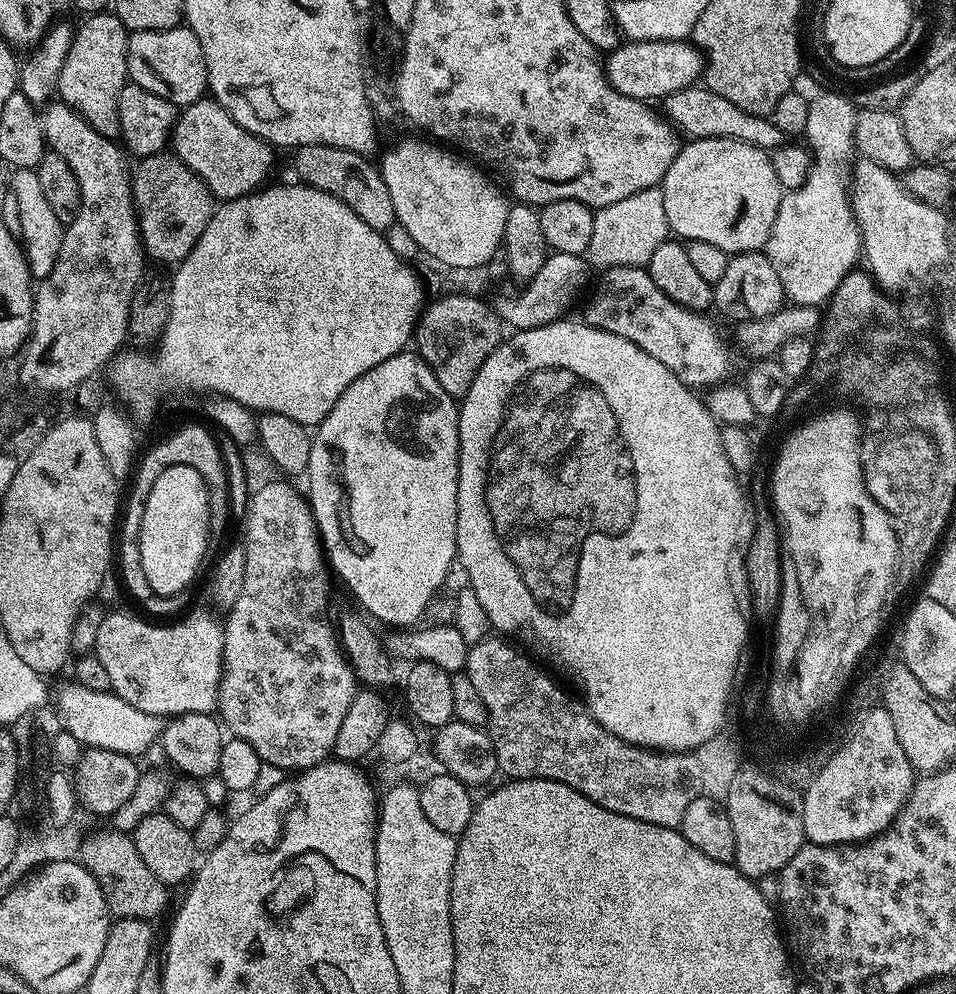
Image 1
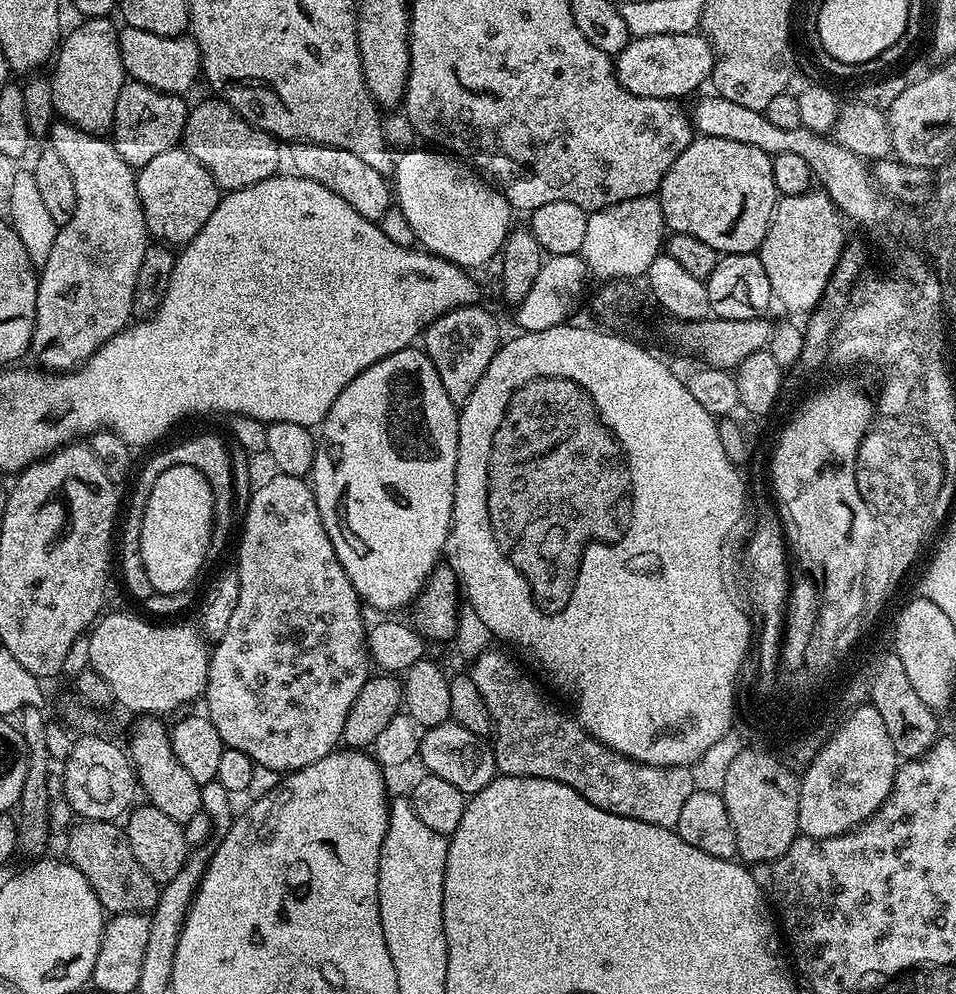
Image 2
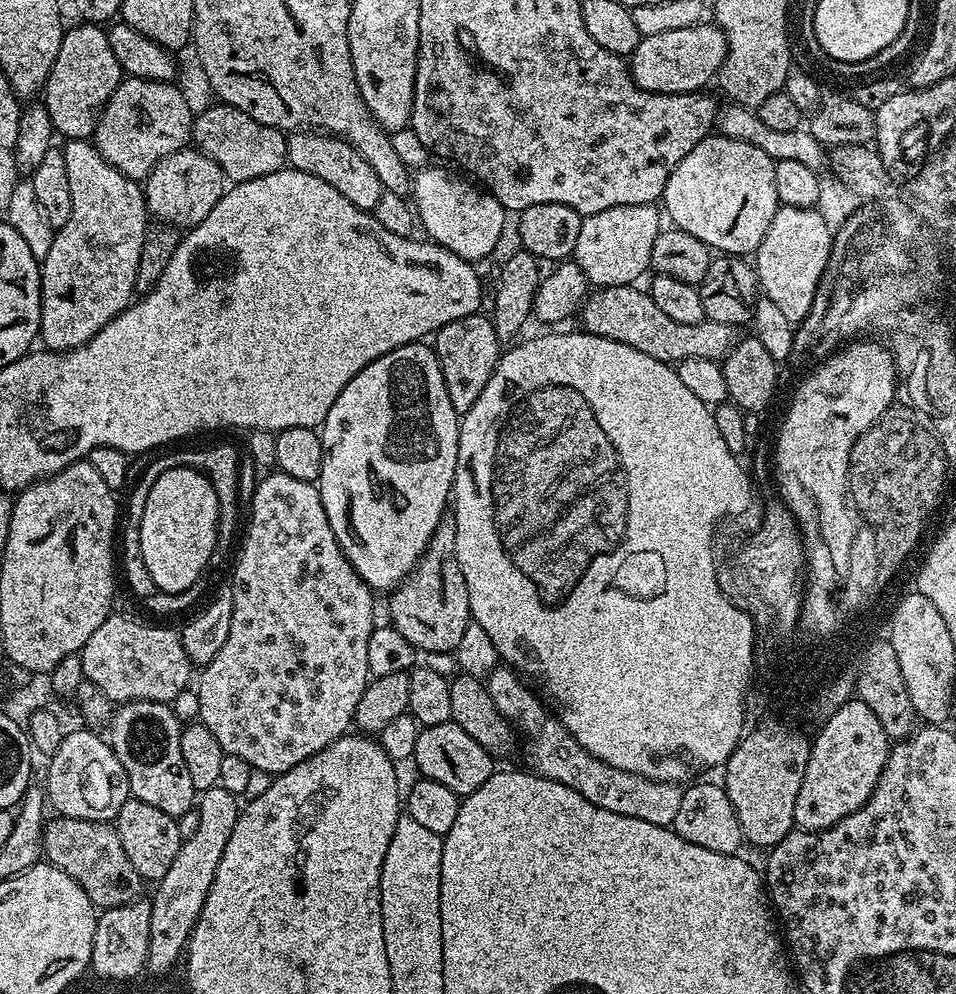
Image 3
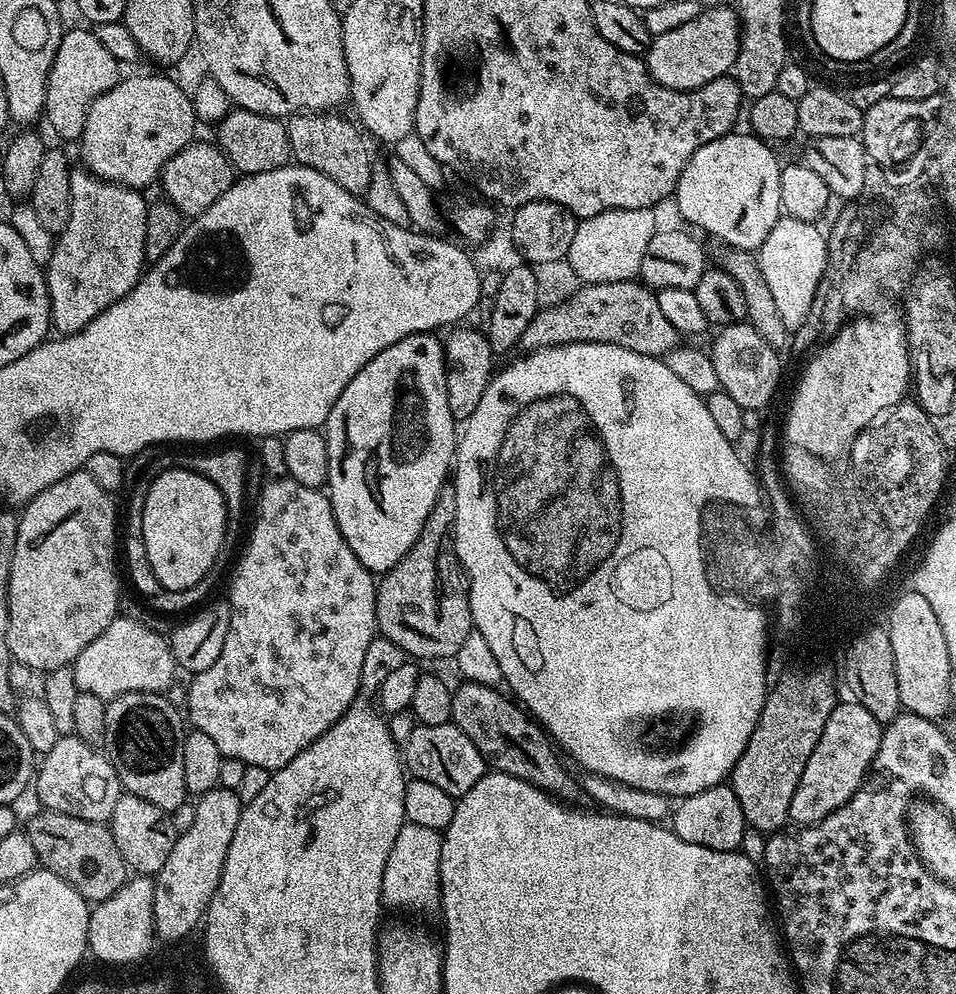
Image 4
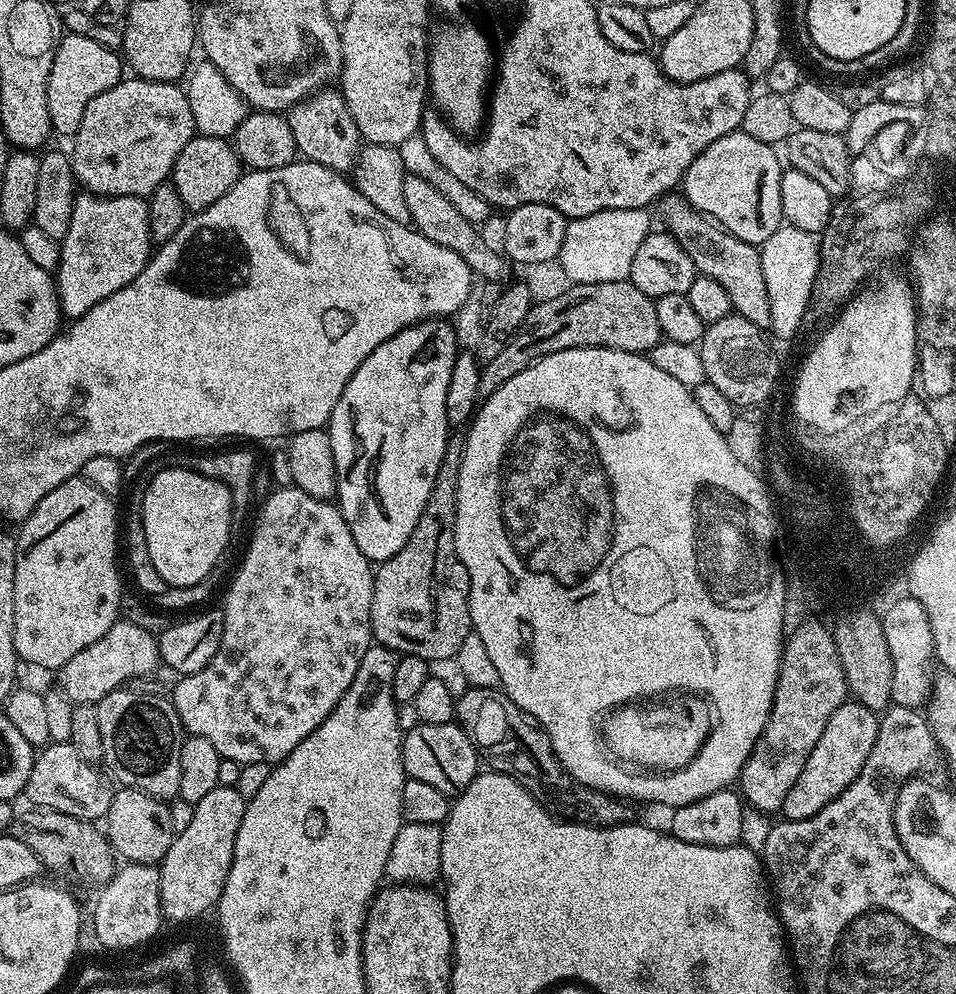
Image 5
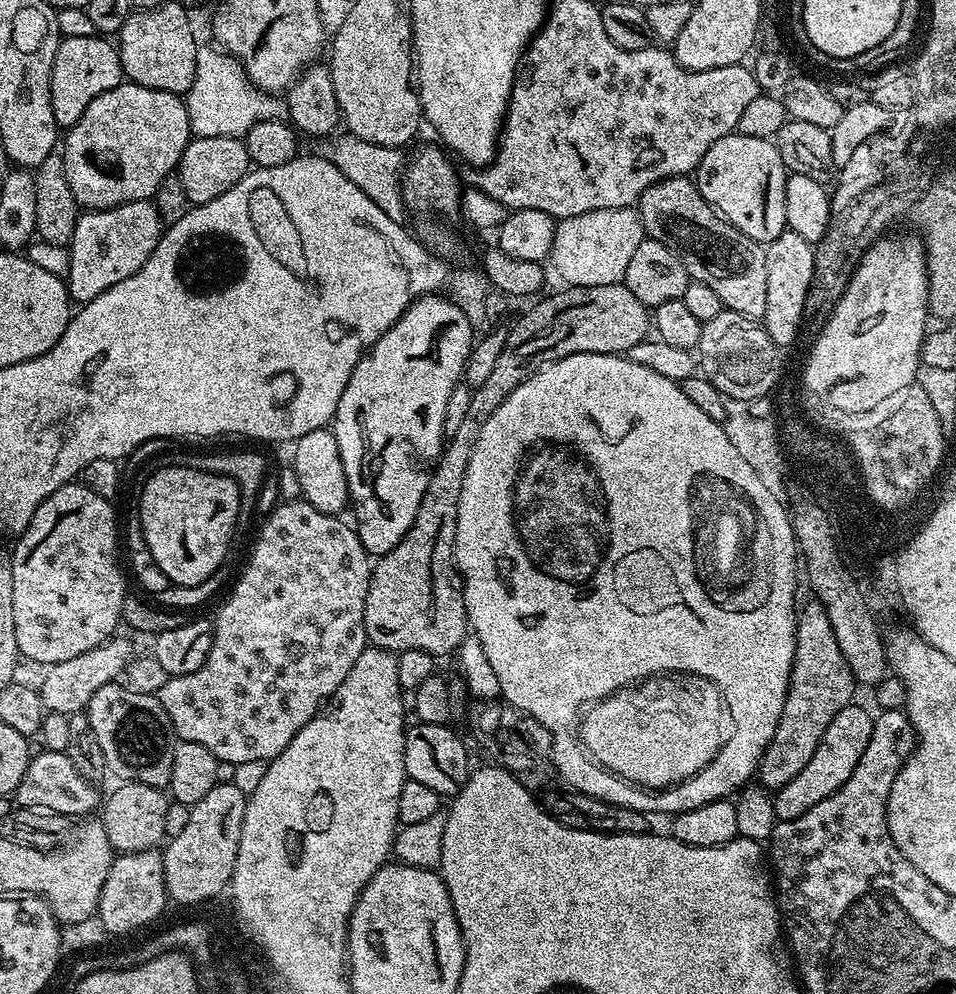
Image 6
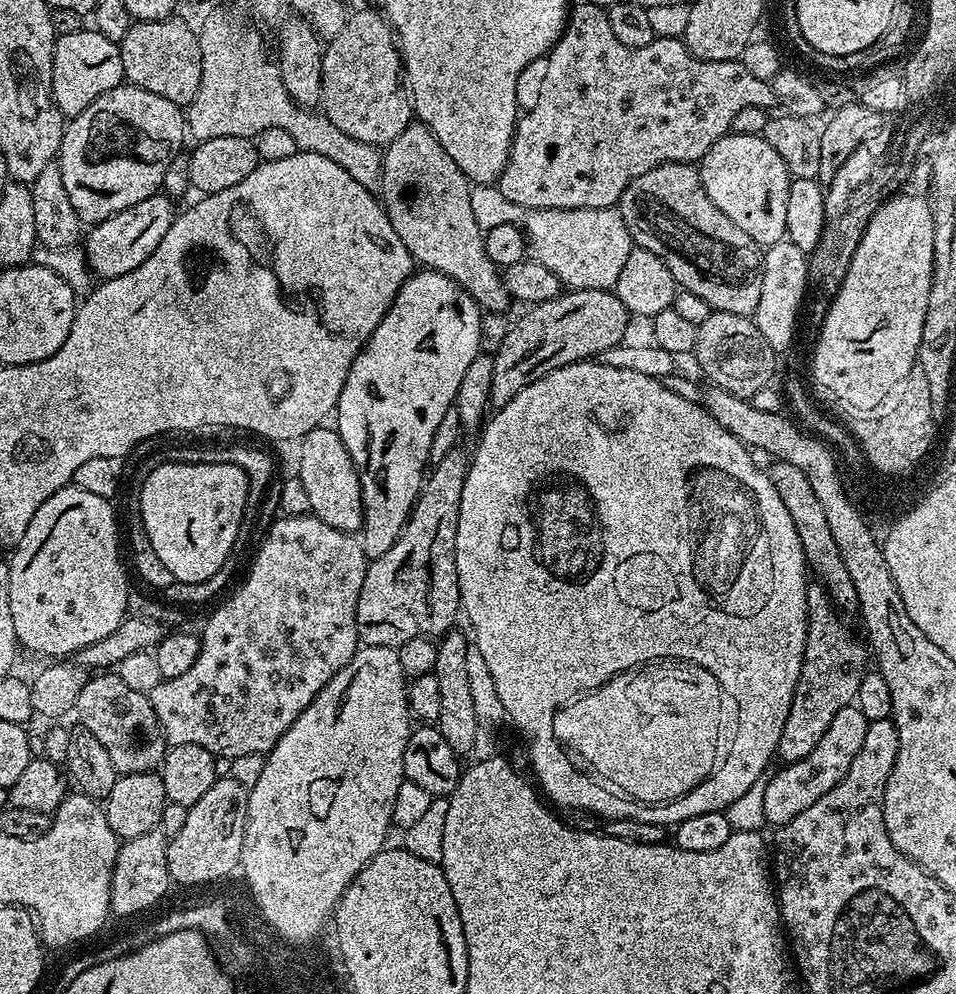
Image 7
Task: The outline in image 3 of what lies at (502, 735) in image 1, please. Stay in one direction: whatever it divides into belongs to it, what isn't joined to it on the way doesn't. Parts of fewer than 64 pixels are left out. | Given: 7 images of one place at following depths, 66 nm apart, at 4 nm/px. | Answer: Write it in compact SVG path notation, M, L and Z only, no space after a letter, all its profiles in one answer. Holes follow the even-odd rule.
M497 666L488 673L486 687L494 706L498 706L500 713L523 739L525 736L532 743L528 748L532 755L531 767L539 775L570 786L570 790L582 794L586 802L594 802L594 806L602 810L614 810L614 814L642 818L642 822L654 822L654 826L663 828L674 822L674 814L678 814L678 806L682 802L679 783L651 780L638 774L630 774L626 770L618 770L594 758L594 754L582 750L582 746L578 746L578 742L562 726L562 722L549 709L548 712L544 709L545 701L507 666Z

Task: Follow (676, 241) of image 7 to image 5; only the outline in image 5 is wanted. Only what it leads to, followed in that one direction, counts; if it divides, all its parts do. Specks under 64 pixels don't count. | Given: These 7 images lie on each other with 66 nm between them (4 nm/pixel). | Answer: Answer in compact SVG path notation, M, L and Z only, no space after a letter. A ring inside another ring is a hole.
M669 194L659 201L658 209L664 215L663 227L690 254L697 273L714 278L726 294L730 294L735 315L754 322L761 330L771 329L770 294L766 294L766 278L762 274L762 258L757 245L742 242L727 232L714 217L699 212L683 195Z

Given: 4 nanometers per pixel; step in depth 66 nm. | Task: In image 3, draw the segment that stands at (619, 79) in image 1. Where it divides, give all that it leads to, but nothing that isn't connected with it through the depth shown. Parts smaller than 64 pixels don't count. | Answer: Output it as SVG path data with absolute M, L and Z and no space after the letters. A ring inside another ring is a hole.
M701 22L682 30L666 30L640 39L630 57L634 82L647 92L699 92L717 79L722 62L728 56L724 31L714 22Z

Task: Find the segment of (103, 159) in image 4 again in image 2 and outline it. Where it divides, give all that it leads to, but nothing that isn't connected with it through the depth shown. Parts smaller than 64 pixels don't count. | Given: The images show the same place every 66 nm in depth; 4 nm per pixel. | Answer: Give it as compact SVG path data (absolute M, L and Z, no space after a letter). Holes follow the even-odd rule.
M125 83L124 89L118 94L118 106L114 106L110 139L120 157L132 169L138 170L150 162L150 158L181 143L190 111L189 105L184 105L184 102L184 96L171 96L168 92L159 92L145 84Z

